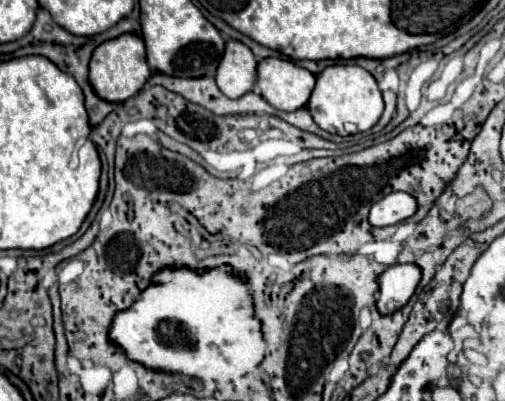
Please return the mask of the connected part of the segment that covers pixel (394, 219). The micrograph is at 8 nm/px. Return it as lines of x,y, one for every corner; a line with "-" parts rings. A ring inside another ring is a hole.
390,192
370,208
368,222
376,228
394,226
416,212
416,200
404,192

